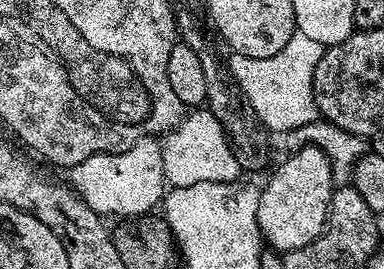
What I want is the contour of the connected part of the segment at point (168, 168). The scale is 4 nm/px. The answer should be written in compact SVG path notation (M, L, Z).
M197 109L186 114L172 133L160 140L163 169L169 187L199 185L199 181L232 183L243 168L236 157L226 130L208 109Z

